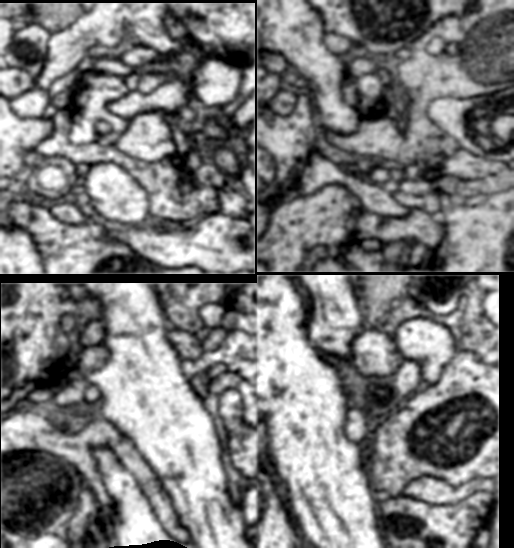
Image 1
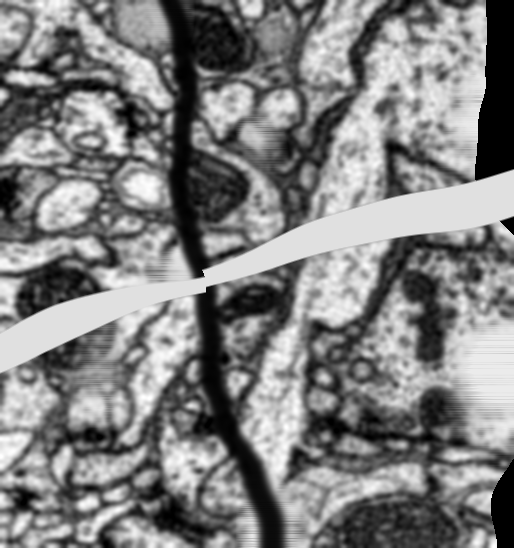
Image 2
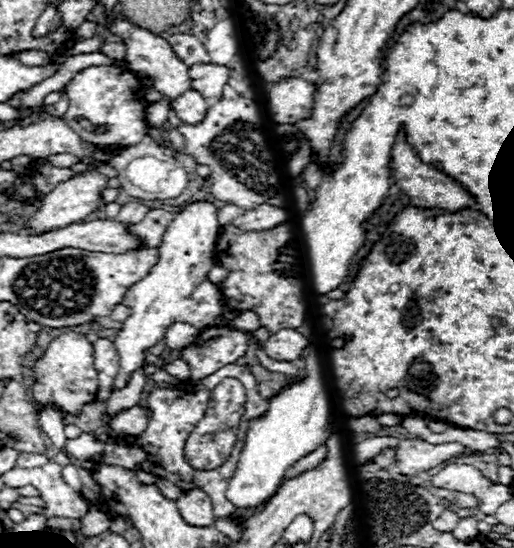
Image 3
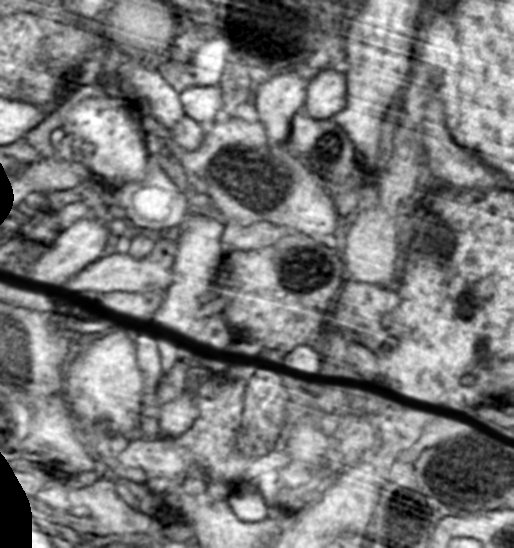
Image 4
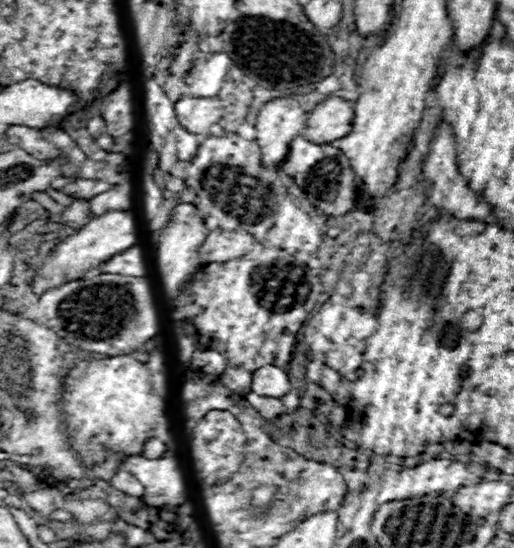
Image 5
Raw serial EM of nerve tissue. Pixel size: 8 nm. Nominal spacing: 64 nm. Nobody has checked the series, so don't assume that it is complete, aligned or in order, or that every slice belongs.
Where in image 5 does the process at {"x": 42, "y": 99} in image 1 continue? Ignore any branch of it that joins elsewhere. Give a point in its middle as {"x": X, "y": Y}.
{"x": 187, "y": 143}

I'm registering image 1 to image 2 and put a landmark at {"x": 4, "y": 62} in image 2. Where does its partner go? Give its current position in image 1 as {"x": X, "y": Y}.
{"x": 187, "y": 43}

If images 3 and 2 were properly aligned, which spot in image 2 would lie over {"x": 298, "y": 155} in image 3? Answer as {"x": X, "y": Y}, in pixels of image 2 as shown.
{"x": 293, "y": 160}

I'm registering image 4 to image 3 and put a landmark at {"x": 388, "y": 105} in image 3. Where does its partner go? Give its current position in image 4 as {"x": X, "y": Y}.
{"x": 418, "y": 89}

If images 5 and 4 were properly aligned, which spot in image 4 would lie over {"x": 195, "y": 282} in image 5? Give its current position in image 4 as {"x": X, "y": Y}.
{"x": 218, "y": 275}

